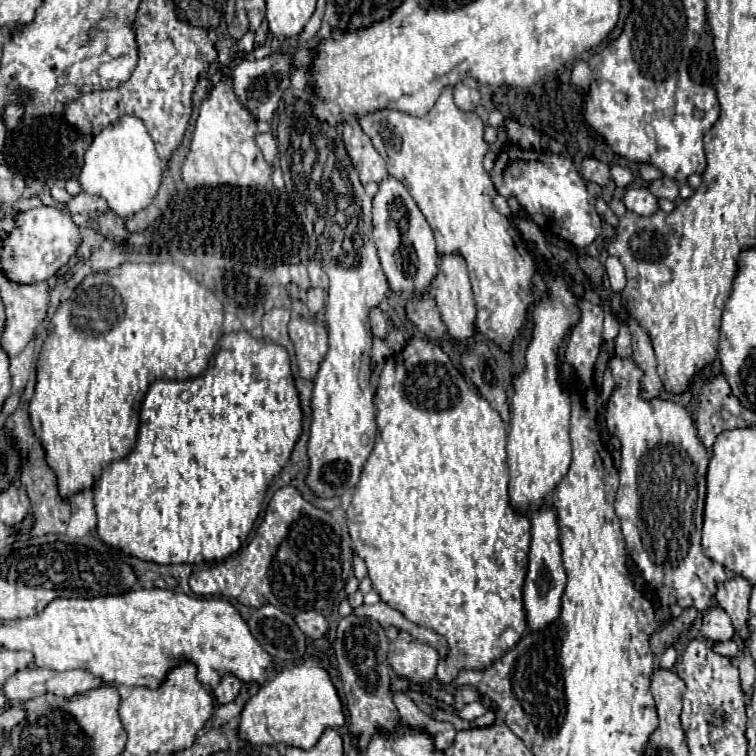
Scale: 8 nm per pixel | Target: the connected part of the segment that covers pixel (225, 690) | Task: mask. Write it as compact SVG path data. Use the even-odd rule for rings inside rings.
M225 674L219 682L219 686L215 688L215 698L219 704L227 704L237 698L239 690L241 690L241 680L233 674Z

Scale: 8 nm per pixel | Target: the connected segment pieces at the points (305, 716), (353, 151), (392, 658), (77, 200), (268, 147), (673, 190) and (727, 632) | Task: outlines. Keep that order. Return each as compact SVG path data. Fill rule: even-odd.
M311 656L293 668L281 670L275 678L259 686L259 690L247 700L241 712L239 736L251 744L273 746L283 742L287 746L309 750L317 744L325 728L341 728L343 724L345 714L339 694L327 670L321 668L319 658Z
M351 120L345 124L343 140L345 140L347 152L349 152L355 168L359 170L363 184L381 182L389 176L383 156L375 150L371 138L359 128L357 120Z
M399 632L399 636L389 642L387 660L397 676L405 676L413 682L429 682L435 678L435 668L439 664L439 652L425 642L419 642L409 632Z
M85 192L71 198L67 208L71 214L77 214L77 212L81 212L81 214L103 214L109 210L107 202L101 196L89 196Z
M259 134L257 144L259 144L265 160L271 164L275 160L275 156L277 156L277 142L275 142L273 134Z
M667 176L651 182L649 190L651 190L657 198L665 198L665 200L671 200L671 202L675 202L675 200L679 198L679 186L677 186L677 182L671 180L671 178L667 178Z
M713 606L703 614L701 634L709 642L725 642L725 640L733 638L735 630L733 630L733 624L731 624L731 618L727 616L727 612L723 612L723 608L719 608L719 606Z

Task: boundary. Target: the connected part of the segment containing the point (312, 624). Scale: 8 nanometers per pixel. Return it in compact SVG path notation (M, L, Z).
M309 610L309 612L301 612L297 616L293 616L295 624L301 628L301 632L307 636L307 638L321 638L329 626L327 626L327 620L315 612L315 610Z

